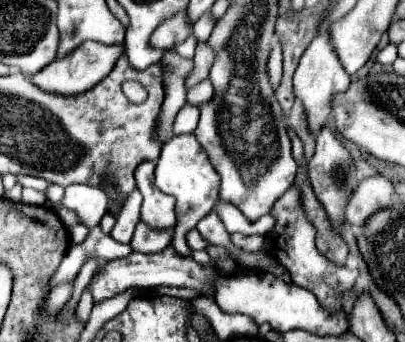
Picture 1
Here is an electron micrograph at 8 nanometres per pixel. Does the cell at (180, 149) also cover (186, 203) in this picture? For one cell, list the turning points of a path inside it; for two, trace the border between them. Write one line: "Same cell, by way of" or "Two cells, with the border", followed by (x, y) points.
Same cell, by way of (183, 176)

